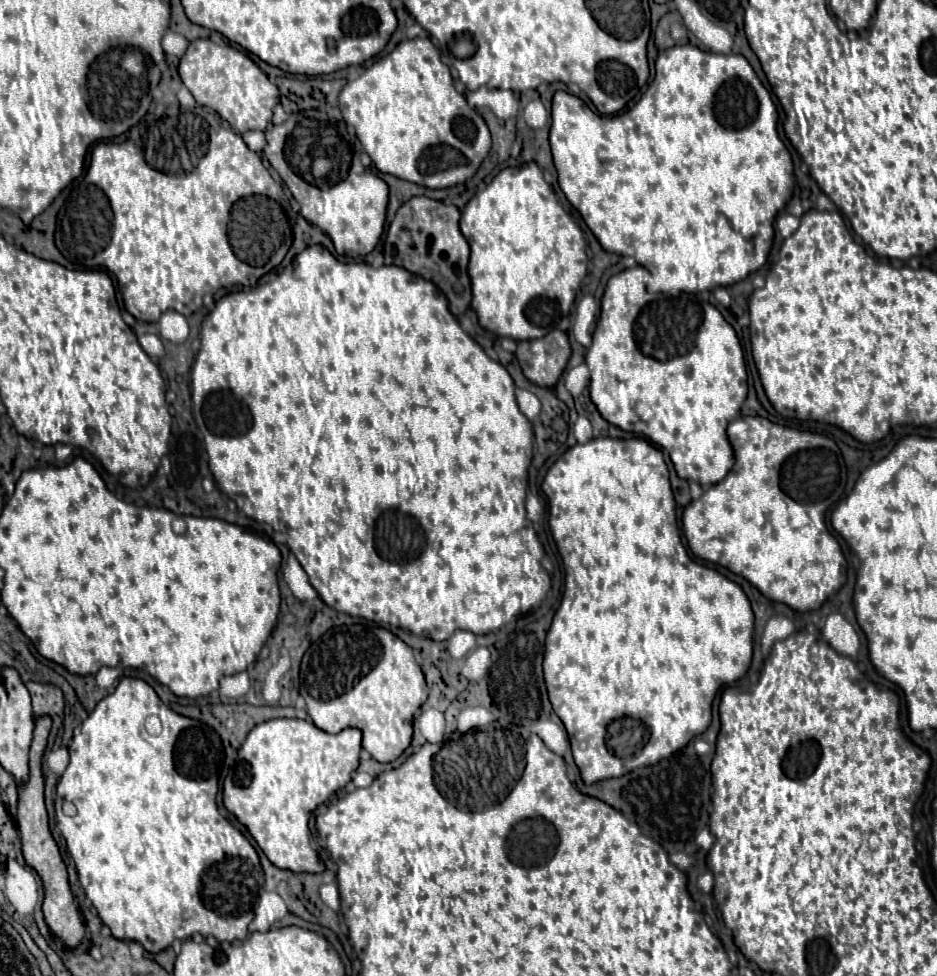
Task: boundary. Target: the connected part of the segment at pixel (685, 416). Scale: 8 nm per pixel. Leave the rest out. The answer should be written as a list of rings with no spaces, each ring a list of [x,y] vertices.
[[[634,267],[634,269],[626,269],[614,277],[610,277],[610,281],[606,285],[606,291],[600,301],[598,327],[592,335],[592,345],[586,351],[586,365],[590,369],[590,399],[608,423],[616,425],[622,431],[644,437],[644,439],[652,441],[654,445],[658,445],[660,449],[666,449],[670,453],[670,461],[674,463],[674,469],[680,479],[696,481],[702,487],[710,487],[710,485],[716,485],[718,481],[722,481],[734,463],[734,453],[732,453],[732,447],[726,437],[726,425],[738,415],[740,405],[744,403],[744,399],[748,395],[748,383],[746,383],[748,375],[746,375],[742,347],[740,347],[740,341],[738,341],[734,329],[724,321],[724,317],[720,315],[720,311],[716,307],[712,307],[708,301],[696,301],[692,295],[670,297],[670,295],[662,295],[662,293],[648,293],[646,283],[644,283],[648,279],[648,275],[650,273],[644,267]]]

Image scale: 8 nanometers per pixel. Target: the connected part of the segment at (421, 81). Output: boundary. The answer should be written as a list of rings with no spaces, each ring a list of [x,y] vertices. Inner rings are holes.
[[[406,39],[398,47],[371,65],[350,66],[346,87],[338,97],[338,109],[348,125],[354,127],[364,151],[370,155],[378,171],[398,179],[428,187],[446,189],[468,181],[490,151],[490,131],[484,119],[468,109],[464,95],[454,89],[450,69],[440,61],[430,39]]]

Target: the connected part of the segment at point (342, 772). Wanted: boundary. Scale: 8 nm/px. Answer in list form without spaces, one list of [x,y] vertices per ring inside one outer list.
[[[302,719],[264,721],[248,733],[232,773],[222,783],[224,807],[248,829],[272,865],[294,873],[324,871],[310,845],[308,819],[332,793],[348,785],[358,767],[360,741],[358,729],[330,735]]]

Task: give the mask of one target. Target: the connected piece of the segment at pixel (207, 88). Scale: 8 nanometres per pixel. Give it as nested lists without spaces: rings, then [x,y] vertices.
[[[196,39],[188,45],[186,53],[180,59],[178,65],[178,75],[182,83],[188,87],[188,91],[194,95],[198,105],[212,107],[218,111],[218,115],[230,123],[230,127],[236,133],[246,133],[246,131],[264,131],[270,121],[272,121],[272,107],[280,101],[280,91],[274,83],[268,81],[266,73],[240,49],[234,49],[230,45],[216,45],[210,39]]]

